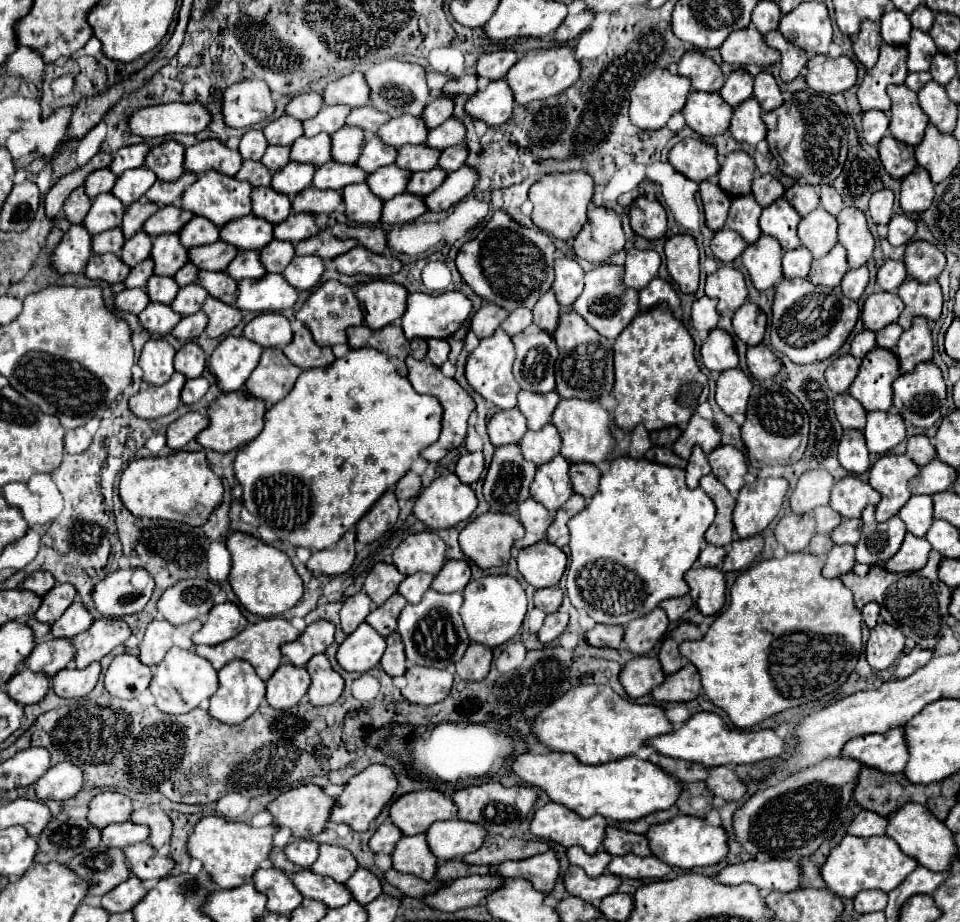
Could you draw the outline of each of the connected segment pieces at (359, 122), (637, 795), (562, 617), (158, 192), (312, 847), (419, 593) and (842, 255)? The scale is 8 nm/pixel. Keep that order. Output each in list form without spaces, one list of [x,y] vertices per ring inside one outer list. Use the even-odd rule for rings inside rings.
[[[371,104],[367,106],[361,106],[361,108],[355,108],[349,112],[345,124],[347,126],[357,126],[357,128],[363,128],[367,132],[377,132],[379,126],[383,126],[391,116],[375,110]]]
[[[563,752],[521,754],[511,762],[511,770],[525,784],[545,790],[553,802],[567,806],[581,818],[599,814],[603,818],[619,822],[637,820],[655,810],[671,808],[683,788],[661,768],[657,768],[649,760],[639,760],[635,756],[625,756],[623,760],[613,760],[607,764],[587,766],[581,764],[575,756]]]
[[[565,612],[549,614],[549,616],[545,618],[539,634],[537,634],[539,642],[541,642],[541,644],[549,644],[549,642],[553,642],[555,638],[559,638],[559,636],[565,632],[567,622],[569,622],[569,614],[565,614]]]
[[[183,172],[183,176],[179,176],[179,180],[175,182],[155,182],[151,190],[147,190],[147,200],[157,204],[157,206],[169,206],[169,204],[179,204],[181,194],[187,186],[191,186],[197,180],[197,174],[193,172]]]
[[[295,840],[295,842],[285,846],[285,856],[301,868],[309,868],[319,856],[317,842],[313,842],[313,840]]]
[[[421,572],[421,574],[411,574],[411,576],[407,576],[407,578],[399,584],[399,594],[405,596],[407,602],[417,604],[417,602],[423,598],[423,594],[431,588],[433,578],[435,578],[435,576],[423,574],[423,572]]]
[[[835,244],[833,250],[819,258],[813,260],[809,280],[813,284],[823,284],[823,286],[839,286],[841,278],[847,274],[849,264],[847,264],[847,252],[841,244]]]

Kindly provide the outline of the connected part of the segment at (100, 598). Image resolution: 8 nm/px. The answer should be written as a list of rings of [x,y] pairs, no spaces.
[[[143,568],[117,570],[103,578],[95,590],[93,600],[97,610],[107,618],[123,618],[141,612],[153,594],[151,574]]]

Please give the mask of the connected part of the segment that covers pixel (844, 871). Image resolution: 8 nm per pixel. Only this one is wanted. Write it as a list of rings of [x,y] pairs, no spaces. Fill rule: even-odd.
[[[845,836],[829,854],[827,862],[821,866],[821,878],[827,888],[839,898],[855,898],[861,890],[877,888],[883,892],[891,892],[897,888],[919,864],[901,852],[901,848],[889,836],[873,836],[873,838],[855,838]]]

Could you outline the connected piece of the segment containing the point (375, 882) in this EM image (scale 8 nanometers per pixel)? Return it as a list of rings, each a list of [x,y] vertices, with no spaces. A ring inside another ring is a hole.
[[[363,868],[355,870],[355,874],[345,882],[345,888],[349,888],[351,898],[355,898],[355,902],[359,902],[361,906],[373,902],[381,894],[379,878]]]

